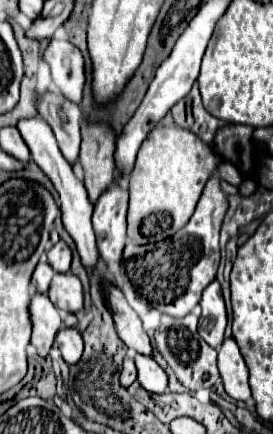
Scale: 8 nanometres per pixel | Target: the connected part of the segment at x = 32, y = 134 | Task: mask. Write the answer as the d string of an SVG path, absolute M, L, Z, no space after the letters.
M35 116L35 118L23 118L23 120L17 122L17 130L21 132L21 138L27 144L29 152L31 152L31 158L39 164L39 168L43 168L43 172L51 178L53 186L57 188L65 230L75 240L75 246L77 246L77 252L81 256L81 262L83 262L85 270L91 272L97 266L97 262L99 262L99 252L97 252L97 246L95 246L95 234L93 234L93 226L91 226L93 206L91 206L91 202L87 198L87 190L85 190L83 182L73 174L71 164L63 158L63 154L61 154L61 150L57 146L57 140L53 136L51 126L47 122L43 122L43 118L39 118L39 116Z

